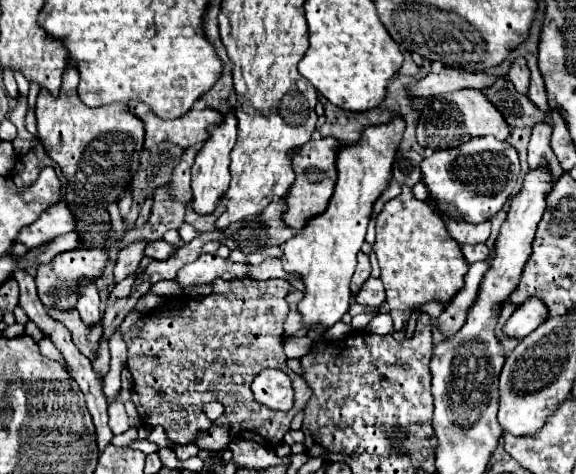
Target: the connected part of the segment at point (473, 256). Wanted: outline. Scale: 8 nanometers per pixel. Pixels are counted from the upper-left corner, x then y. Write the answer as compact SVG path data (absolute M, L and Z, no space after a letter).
M464 244L462 246L462 254L468 262L478 262L490 256L490 250L486 244Z

